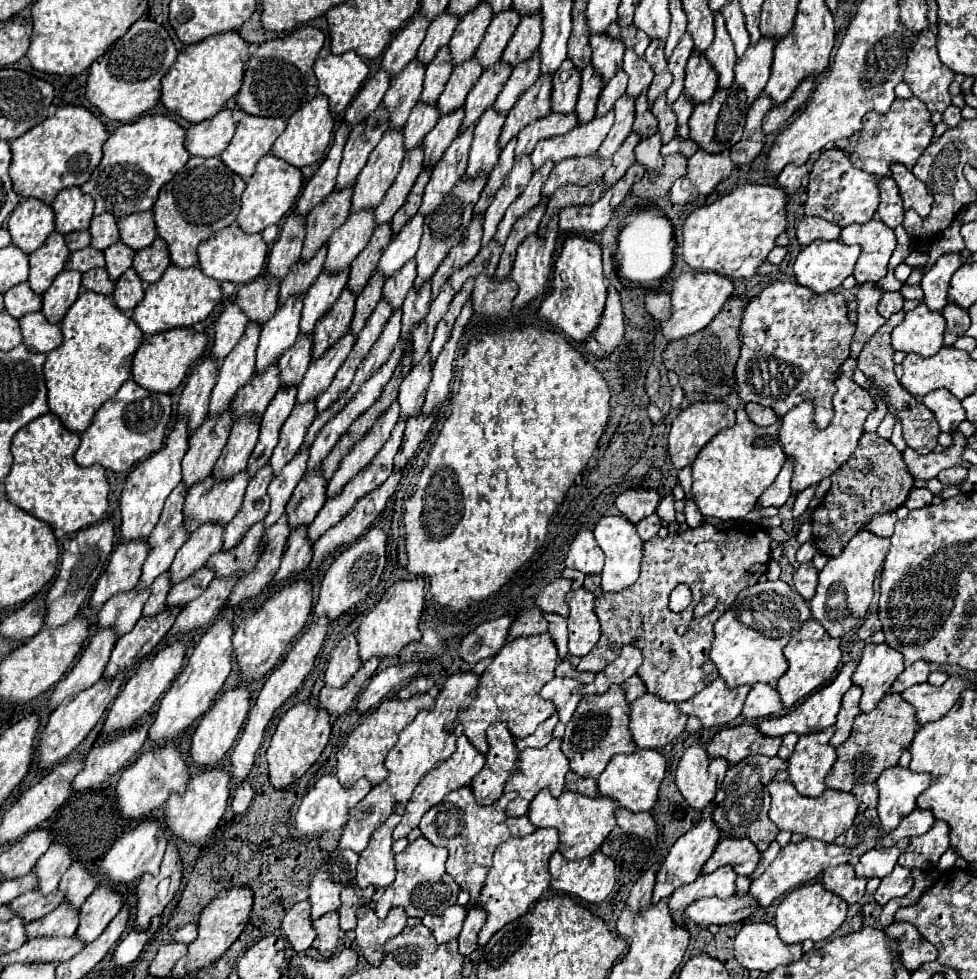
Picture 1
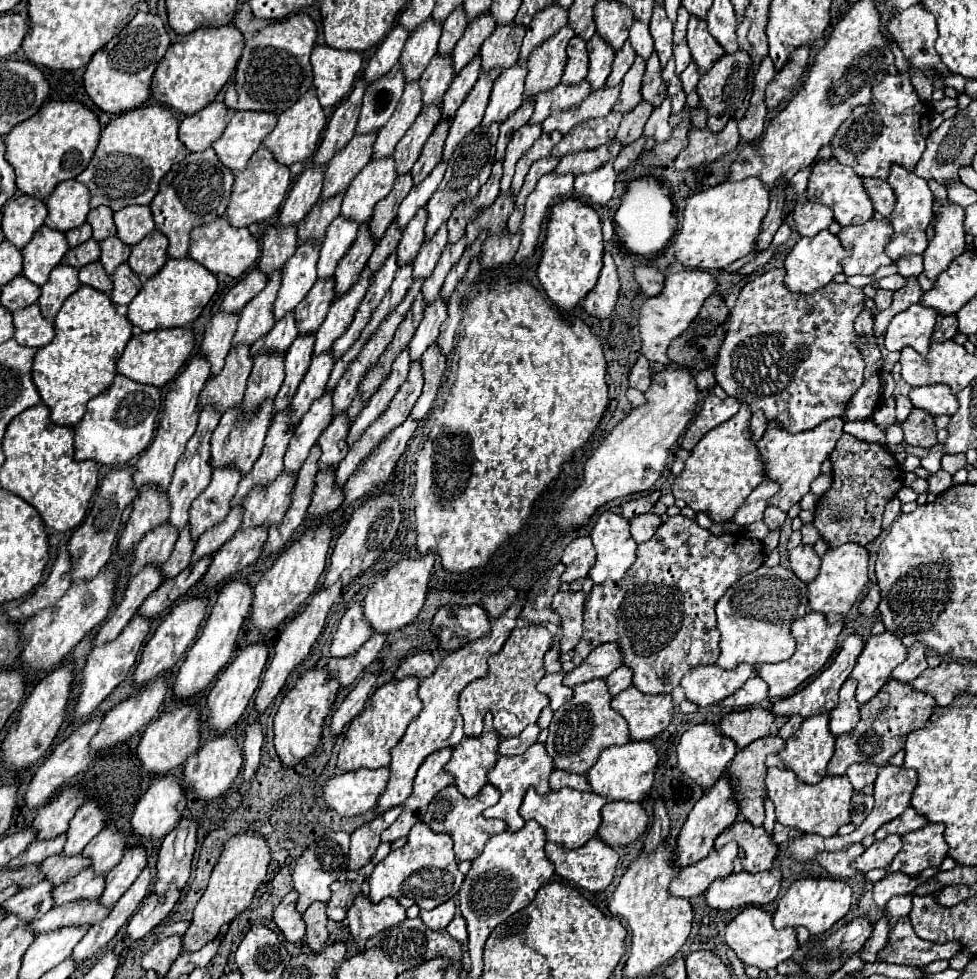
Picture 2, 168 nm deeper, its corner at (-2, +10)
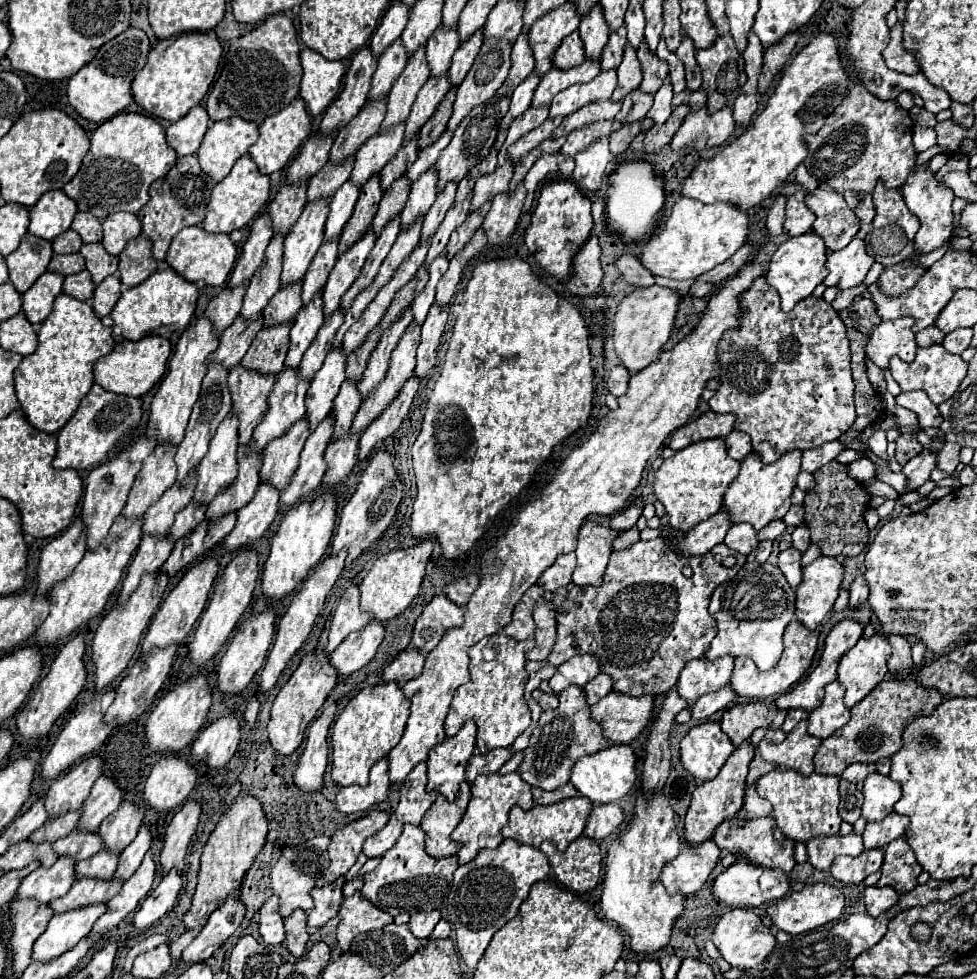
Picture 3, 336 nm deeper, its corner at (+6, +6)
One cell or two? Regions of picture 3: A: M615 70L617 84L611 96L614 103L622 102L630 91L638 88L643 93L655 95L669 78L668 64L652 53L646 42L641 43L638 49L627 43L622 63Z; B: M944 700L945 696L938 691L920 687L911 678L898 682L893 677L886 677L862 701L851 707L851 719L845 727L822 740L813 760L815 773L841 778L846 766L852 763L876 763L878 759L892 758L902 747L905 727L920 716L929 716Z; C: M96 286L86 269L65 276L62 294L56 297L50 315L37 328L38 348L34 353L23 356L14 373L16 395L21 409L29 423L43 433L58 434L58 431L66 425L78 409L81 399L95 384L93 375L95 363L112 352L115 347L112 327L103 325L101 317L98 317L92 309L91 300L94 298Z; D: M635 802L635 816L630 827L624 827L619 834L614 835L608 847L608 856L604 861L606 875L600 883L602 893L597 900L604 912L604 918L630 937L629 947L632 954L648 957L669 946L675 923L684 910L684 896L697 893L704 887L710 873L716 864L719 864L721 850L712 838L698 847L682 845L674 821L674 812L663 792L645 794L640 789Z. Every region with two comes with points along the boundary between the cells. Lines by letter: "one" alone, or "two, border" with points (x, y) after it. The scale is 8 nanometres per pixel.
A: two, border (637, 49), (636, 56), (640, 64), (642, 76), (639, 82), (640, 87)
B: one
C: two, border (62, 292), (76, 298), (90, 302)
D: two, border (682, 845), (679, 852), (664, 867), (659, 880), (670, 894), (680, 893), (683, 896)

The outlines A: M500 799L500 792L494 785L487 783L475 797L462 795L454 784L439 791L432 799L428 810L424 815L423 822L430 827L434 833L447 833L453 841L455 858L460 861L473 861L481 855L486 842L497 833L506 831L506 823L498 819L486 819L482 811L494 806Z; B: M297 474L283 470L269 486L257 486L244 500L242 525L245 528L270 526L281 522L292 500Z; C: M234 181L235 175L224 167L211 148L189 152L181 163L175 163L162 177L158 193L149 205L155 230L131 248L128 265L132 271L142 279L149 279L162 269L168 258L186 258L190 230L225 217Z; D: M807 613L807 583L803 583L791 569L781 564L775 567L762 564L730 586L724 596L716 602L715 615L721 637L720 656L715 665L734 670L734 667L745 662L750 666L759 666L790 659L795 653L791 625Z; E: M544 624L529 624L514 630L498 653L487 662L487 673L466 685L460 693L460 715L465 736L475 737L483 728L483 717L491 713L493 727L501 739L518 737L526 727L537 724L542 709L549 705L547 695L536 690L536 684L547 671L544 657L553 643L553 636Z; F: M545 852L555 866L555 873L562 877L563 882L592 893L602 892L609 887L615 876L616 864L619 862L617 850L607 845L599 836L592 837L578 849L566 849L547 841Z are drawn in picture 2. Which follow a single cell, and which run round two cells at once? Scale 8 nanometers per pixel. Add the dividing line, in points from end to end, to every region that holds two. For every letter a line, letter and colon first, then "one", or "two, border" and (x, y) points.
A: one
B: one
C: two, border (155, 230), (159, 230), (168, 241), (166, 249), (168, 257)
D: one
E: one
F: one

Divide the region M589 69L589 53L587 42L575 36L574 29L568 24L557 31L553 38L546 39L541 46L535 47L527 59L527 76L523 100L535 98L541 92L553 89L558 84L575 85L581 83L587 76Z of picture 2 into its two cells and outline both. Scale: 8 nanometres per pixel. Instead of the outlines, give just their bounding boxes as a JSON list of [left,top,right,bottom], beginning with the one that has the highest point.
[[524,24,575,101],[561,36,589,85]]

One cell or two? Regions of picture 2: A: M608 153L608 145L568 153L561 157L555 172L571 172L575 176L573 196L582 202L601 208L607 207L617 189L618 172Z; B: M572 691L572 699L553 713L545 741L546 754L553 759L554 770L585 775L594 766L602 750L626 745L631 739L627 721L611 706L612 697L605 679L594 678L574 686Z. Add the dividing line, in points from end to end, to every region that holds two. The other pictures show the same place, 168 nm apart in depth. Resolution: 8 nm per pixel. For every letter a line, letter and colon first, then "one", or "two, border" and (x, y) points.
A: two, border (607, 161), (592, 170), (574, 175)
B: one

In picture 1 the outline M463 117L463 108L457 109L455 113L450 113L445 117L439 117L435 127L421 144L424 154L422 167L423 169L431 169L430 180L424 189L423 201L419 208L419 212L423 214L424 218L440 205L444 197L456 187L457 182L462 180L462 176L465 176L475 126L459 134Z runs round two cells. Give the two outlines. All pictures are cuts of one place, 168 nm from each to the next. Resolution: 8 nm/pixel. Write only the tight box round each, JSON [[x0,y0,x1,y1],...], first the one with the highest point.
[[422,108,464,170],[419,126,475,218]]

